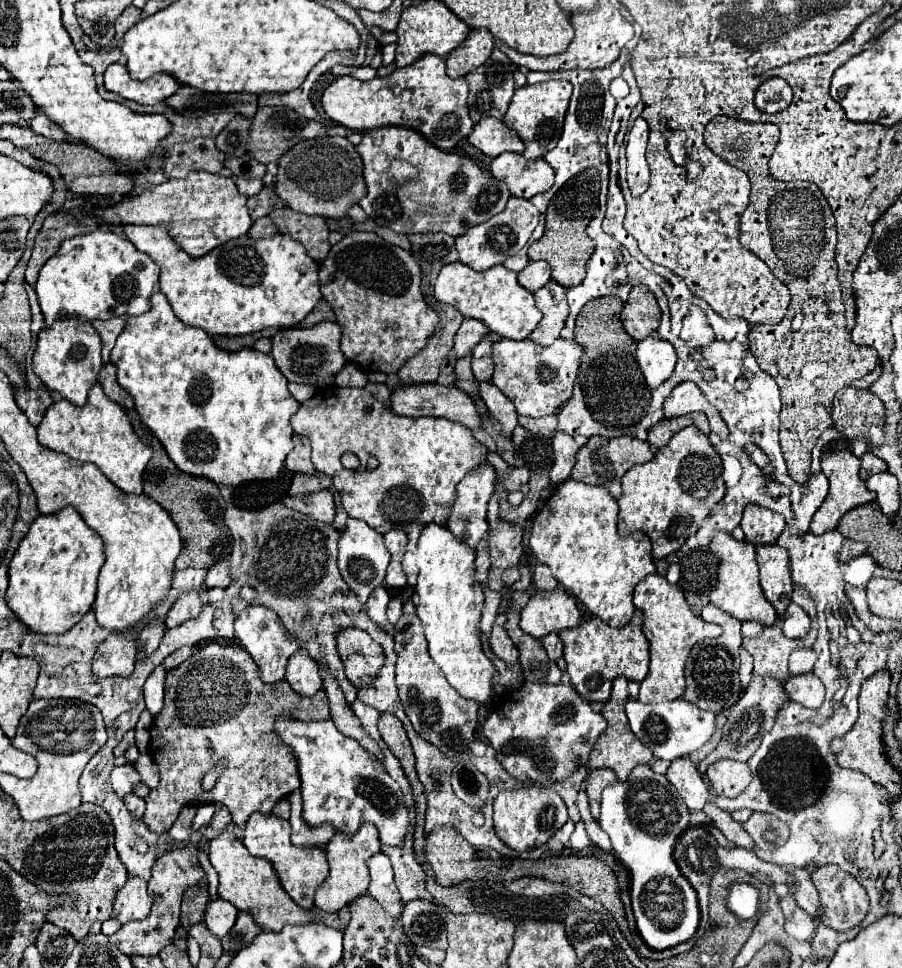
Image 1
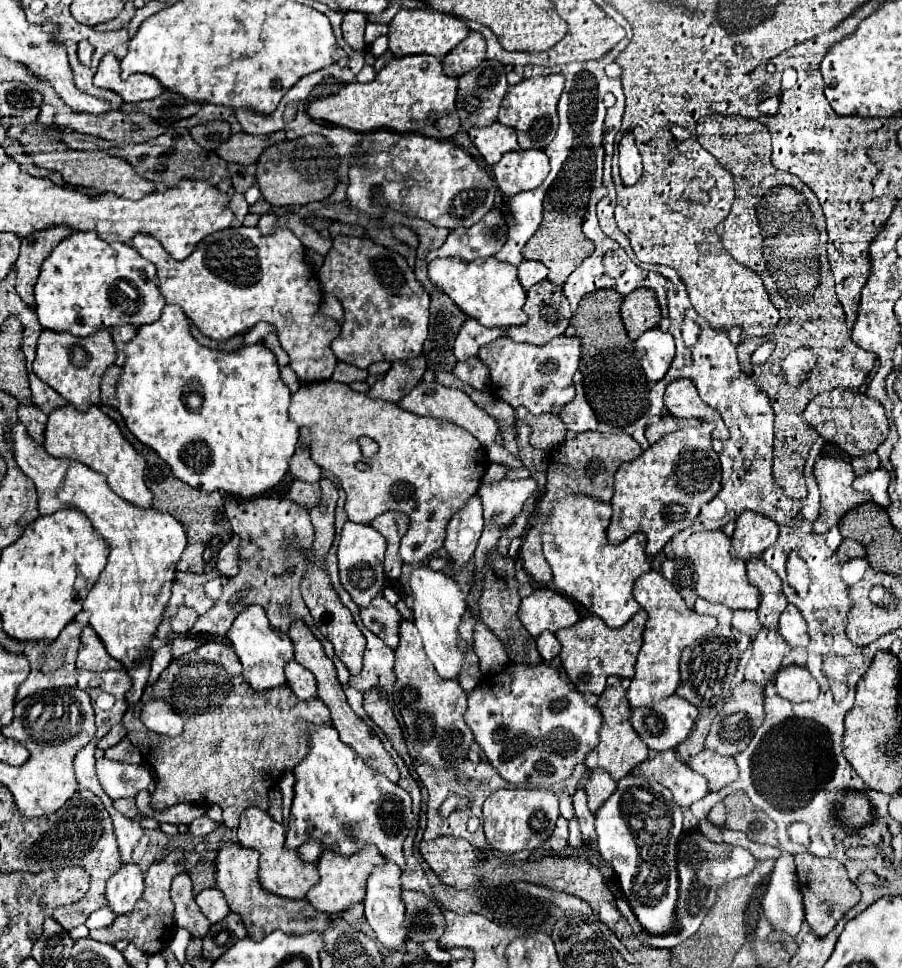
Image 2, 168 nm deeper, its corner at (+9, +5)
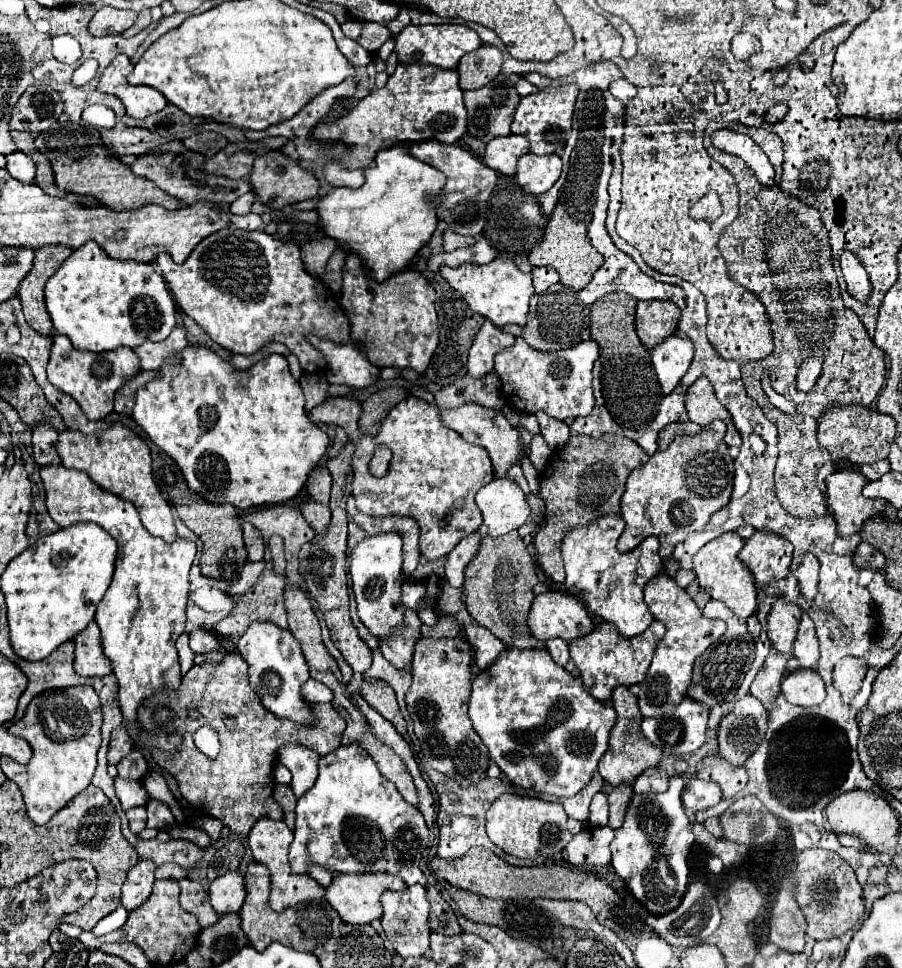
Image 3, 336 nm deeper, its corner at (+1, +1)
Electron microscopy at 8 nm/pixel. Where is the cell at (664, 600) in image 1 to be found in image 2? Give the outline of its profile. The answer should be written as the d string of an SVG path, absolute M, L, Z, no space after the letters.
M654 570L636 578L632 594L636 602L648 612L644 628L644 644L640 648L636 662L636 676L632 678L632 684L628 688L628 702L632 708L638 708L638 706L650 706L652 702L668 698L676 692L680 682L678 662L682 650L690 646L694 640L712 632L716 628L716 618L700 616L694 610L688 610L676 588L660 572Z

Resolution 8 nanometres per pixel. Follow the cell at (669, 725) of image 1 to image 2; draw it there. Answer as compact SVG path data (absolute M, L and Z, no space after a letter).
M680 696L664 698L652 706L634 708L630 724L650 750L670 750L682 744L694 722L698 710Z

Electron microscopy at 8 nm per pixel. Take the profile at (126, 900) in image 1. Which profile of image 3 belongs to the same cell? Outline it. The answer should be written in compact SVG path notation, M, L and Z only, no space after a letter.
M140 860L130 872L122 886L122 904L126 910L134 910L144 904L152 892L156 864L150 860Z

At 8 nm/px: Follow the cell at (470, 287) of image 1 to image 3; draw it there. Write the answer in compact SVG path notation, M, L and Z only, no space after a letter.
M494 258L490 264L482 264L482 266L466 264L466 266L460 266L460 268L442 266L440 274L444 276L444 280L456 292L462 294L462 298L466 300L466 304L470 308L474 308L484 318L492 320L494 326L502 328L506 324L518 324L518 326L526 324L528 304L530 304L530 298L534 294L532 274L530 272L522 272L512 260Z

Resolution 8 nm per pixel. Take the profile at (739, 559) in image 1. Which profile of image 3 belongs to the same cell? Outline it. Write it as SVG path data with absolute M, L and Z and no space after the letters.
M726 532L710 540L694 556L694 572L698 576L700 588L704 588L714 600L722 600L738 618L746 620L750 614L754 614L754 606L758 606L758 594L754 594L754 582L750 582L750 572L738 560L738 552L742 548L744 540L736 532Z

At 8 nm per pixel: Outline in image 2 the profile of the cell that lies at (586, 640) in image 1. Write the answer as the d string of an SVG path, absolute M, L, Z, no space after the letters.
M646 610L636 612L622 628L608 628L598 616L588 616L578 620L570 628L562 628L556 632L558 642L562 644L560 660L574 688L582 694L590 692L600 696L604 692L604 684L608 676L632 678L636 656L642 646L642 632L646 622Z

